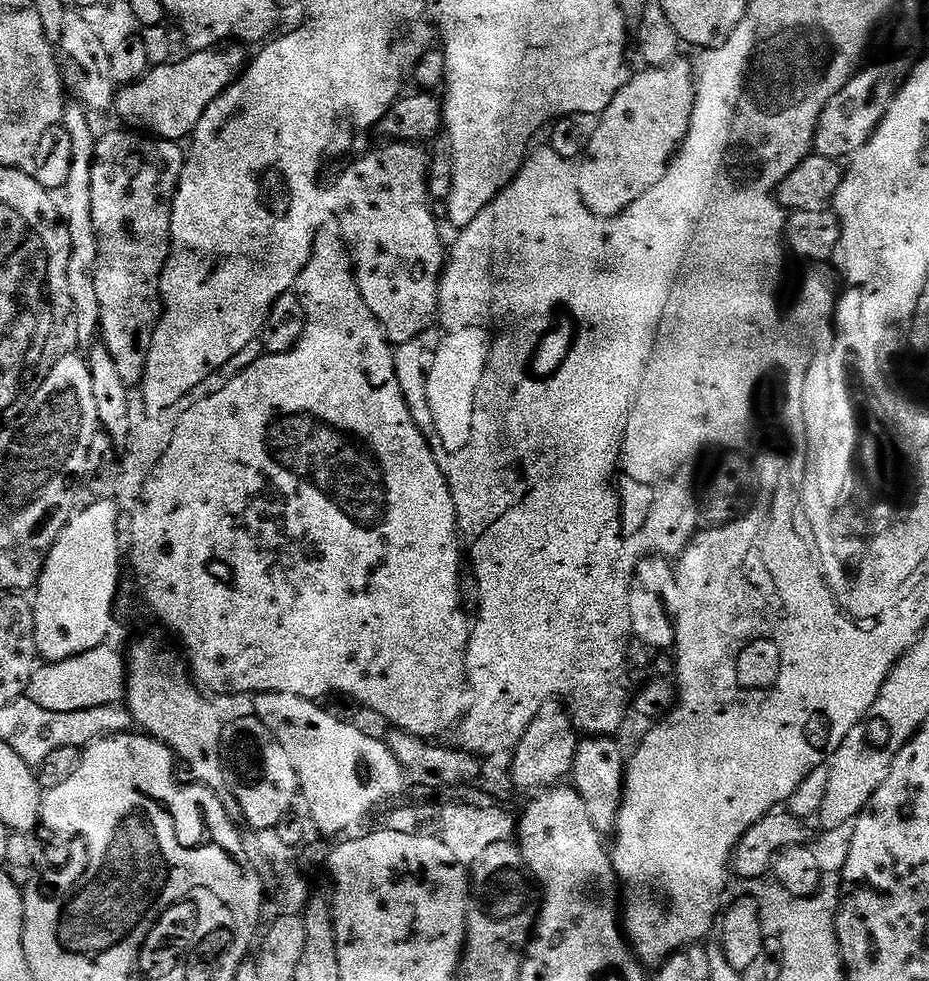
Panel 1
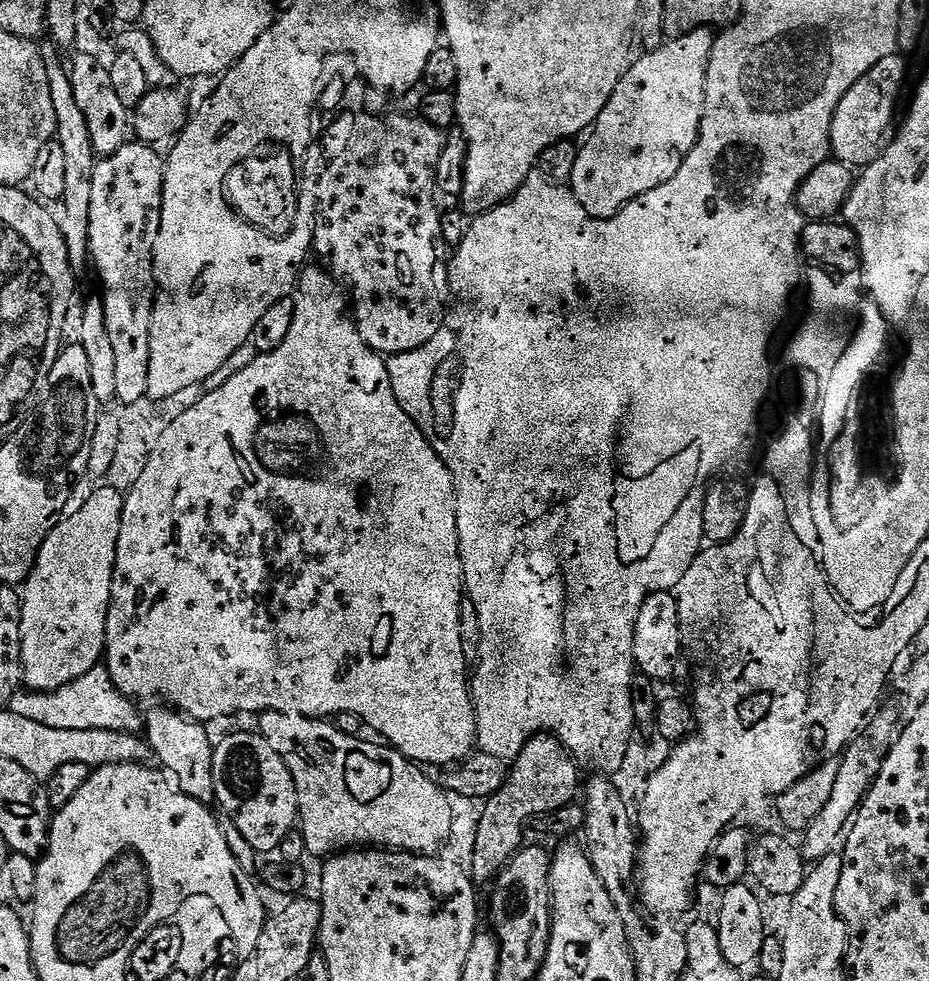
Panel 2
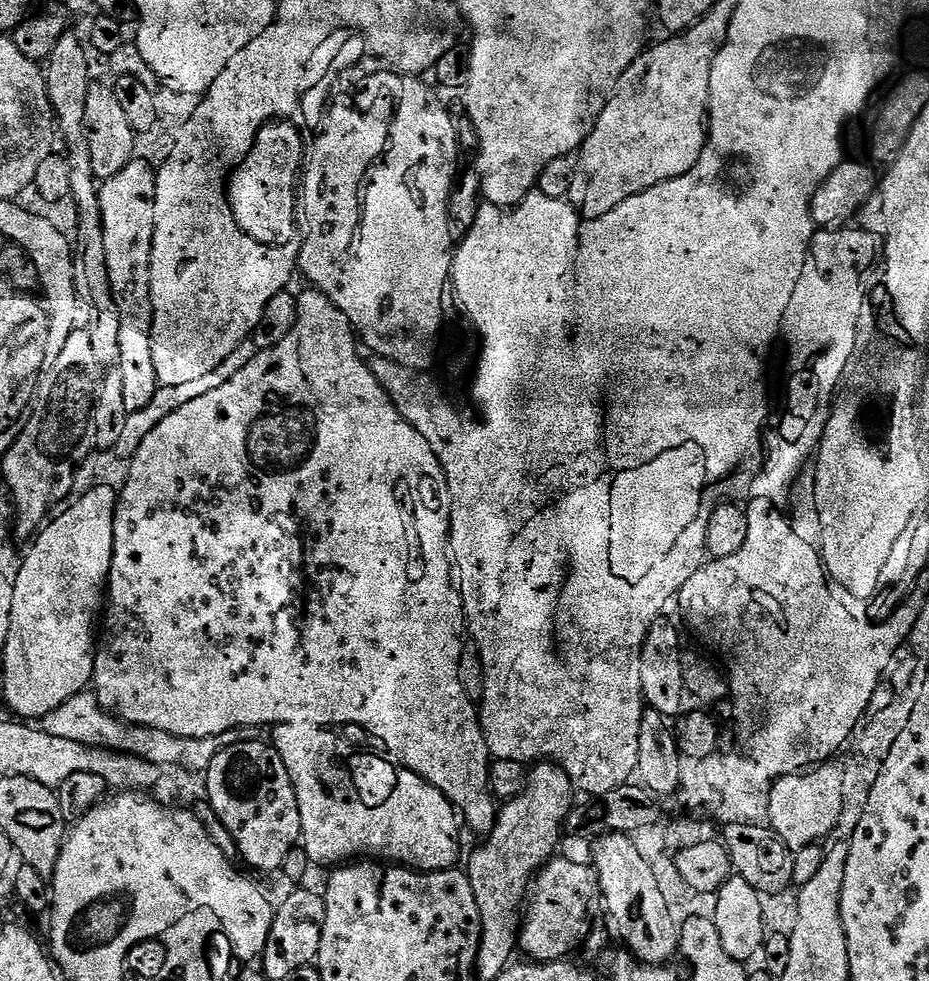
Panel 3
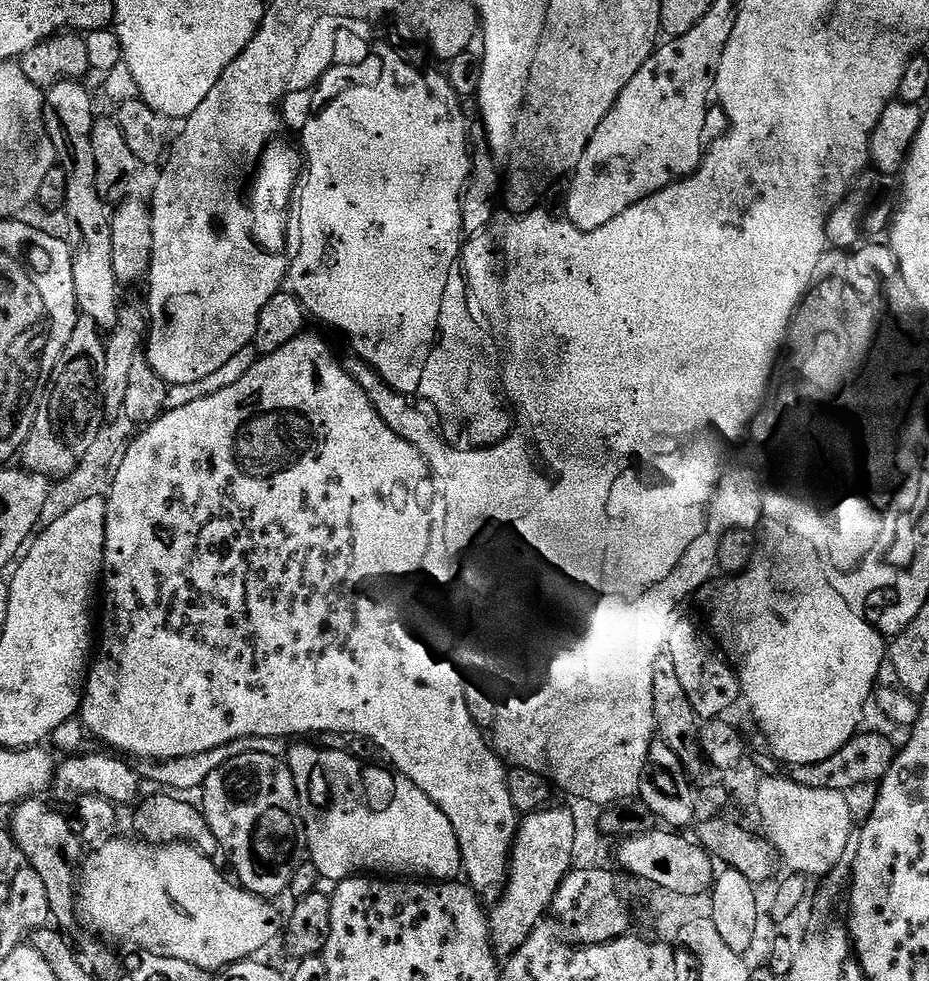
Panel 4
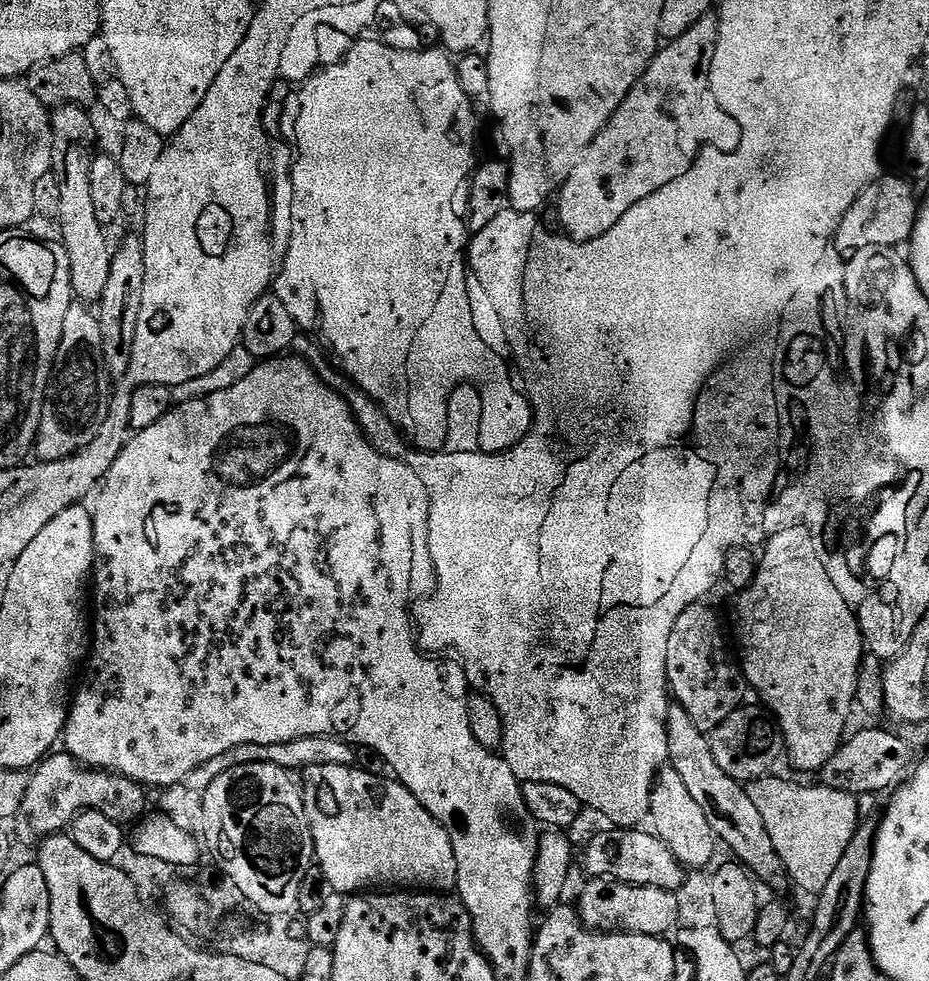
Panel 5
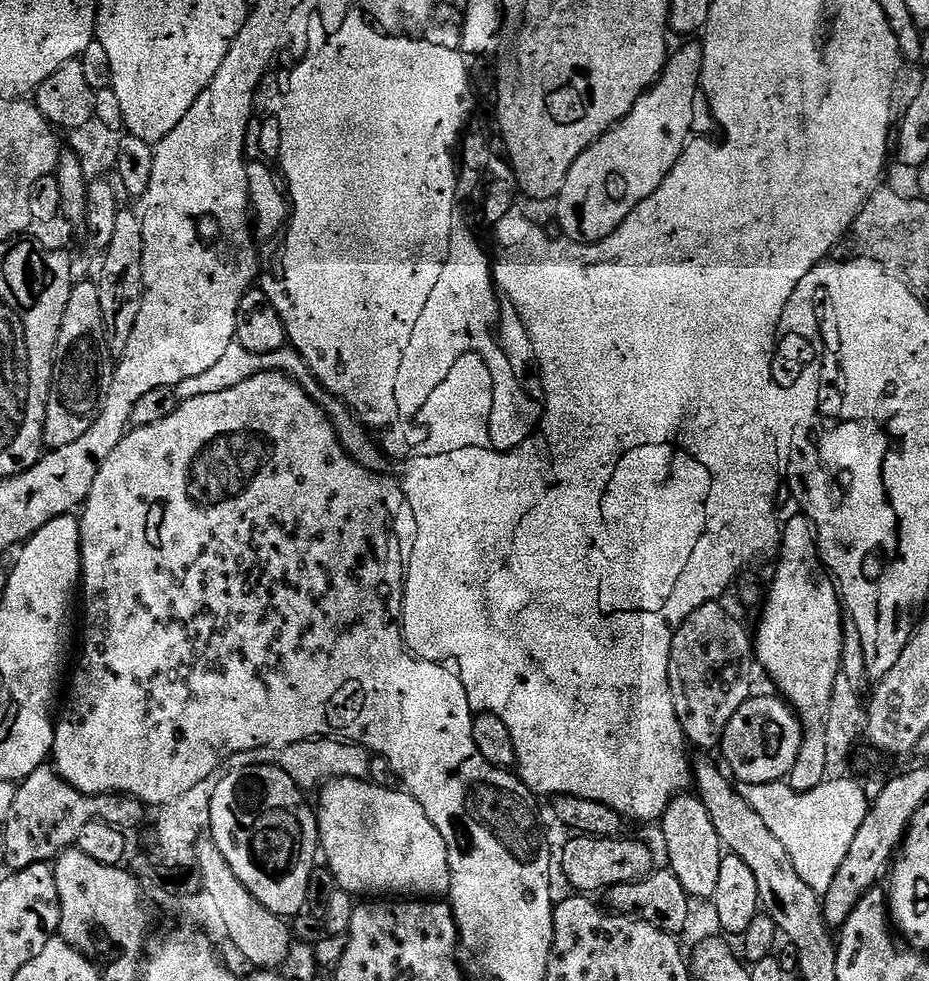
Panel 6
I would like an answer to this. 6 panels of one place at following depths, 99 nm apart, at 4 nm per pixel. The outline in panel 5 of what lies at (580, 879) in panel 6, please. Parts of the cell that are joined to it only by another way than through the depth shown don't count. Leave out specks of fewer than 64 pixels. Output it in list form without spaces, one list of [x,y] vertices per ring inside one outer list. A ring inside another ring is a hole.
[[[605,828],[584,850],[584,866],[588,876],[609,876],[632,885],[650,885],[676,892],[684,884],[686,868],[676,860],[668,845],[651,831],[640,828]]]

